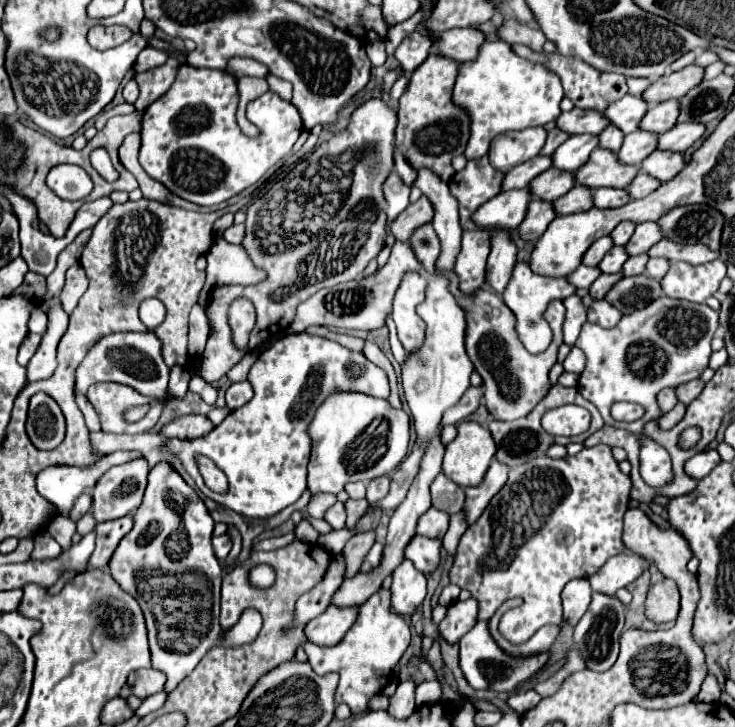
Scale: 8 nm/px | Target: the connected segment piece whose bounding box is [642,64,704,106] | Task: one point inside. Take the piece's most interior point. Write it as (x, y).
(675, 85)

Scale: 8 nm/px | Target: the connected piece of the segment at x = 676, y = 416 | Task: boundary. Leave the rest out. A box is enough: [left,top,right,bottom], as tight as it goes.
[660,402,686,428]

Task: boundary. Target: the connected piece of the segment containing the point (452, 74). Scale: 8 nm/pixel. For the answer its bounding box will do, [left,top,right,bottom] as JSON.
[396,54,470,182]

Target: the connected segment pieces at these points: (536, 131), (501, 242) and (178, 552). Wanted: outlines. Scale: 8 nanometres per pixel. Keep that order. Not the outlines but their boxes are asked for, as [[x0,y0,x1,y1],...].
[[490,126,546,172],[486,230,518,294],[108,464,262,692]]

